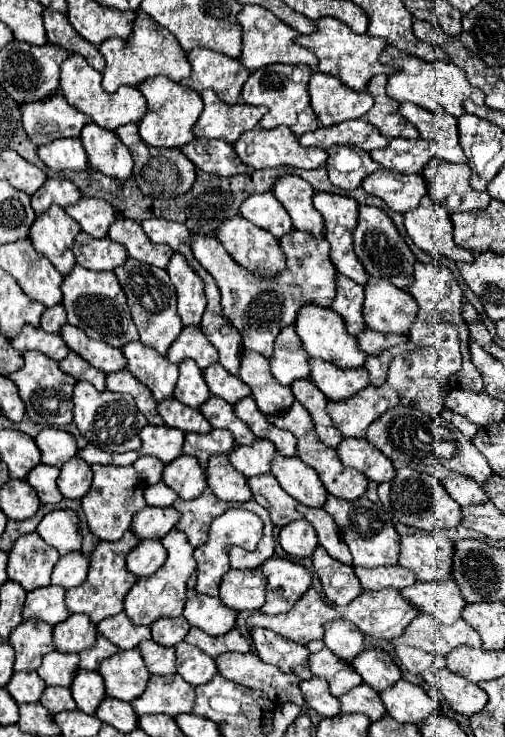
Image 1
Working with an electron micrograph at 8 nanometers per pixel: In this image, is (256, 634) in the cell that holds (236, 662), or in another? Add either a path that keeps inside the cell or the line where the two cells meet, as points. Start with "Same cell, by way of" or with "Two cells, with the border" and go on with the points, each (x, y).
Two cells, with the border (256, 653), (256, 656), (259, 656), (261, 661), (274, 665), (283, 673), (294, 673), (300, 680)

